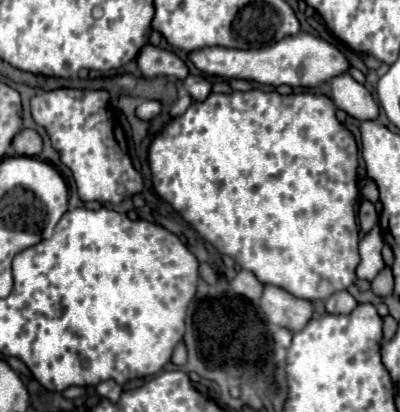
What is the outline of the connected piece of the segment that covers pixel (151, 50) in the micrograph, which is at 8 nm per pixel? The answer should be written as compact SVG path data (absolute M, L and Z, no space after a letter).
M144 46L140 56L136 58L142 74L146 78L154 78L154 76L176 76L180 80L184 80L190 70L184 64L182 58L178 58L176 54L156 48L156 46Z

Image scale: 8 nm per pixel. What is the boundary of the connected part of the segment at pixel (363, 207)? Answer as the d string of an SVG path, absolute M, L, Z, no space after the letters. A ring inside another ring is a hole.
M362 198L359 203L359 215L361 220L361 226L363 230L373 228L378 224L378 213L373 203L366 202L366 199Z

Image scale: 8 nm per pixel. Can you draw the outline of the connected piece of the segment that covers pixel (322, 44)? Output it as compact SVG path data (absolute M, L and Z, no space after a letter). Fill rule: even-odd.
M298 32L296 36L286 36L272 46L258 48L258 50L236 50L236 48L214 46L214 48L194 50L188 54L188 58L200 72L206 72L206 74L224 76L224 78L256 80L260 84L272 84L272 86L288 84L292 88L318 86L330 80L332 76L346 72L350 66L344 54L336 46L306 32Z

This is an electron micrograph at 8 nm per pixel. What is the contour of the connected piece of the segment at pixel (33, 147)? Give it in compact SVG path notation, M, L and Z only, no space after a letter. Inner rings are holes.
M22 128L12 140L12 148L16 154L22 154L22 156L38 156L42 150L42 138L38 136L36 130Z

